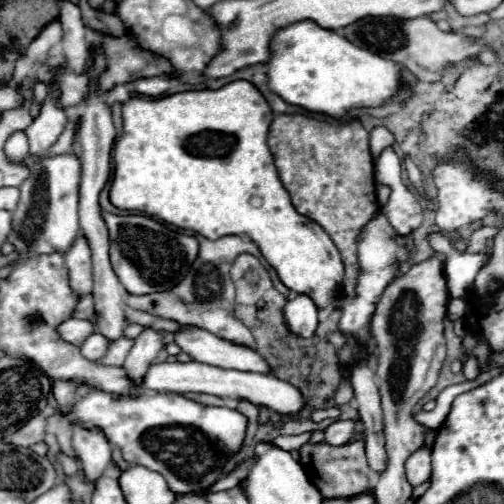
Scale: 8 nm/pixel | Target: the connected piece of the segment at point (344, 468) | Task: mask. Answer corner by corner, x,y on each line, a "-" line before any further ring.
351,441
345,445
327,445
327,443
305,443
299,449
299,463
303,465
309,481
319,489
319,493
325,499
335,499
335,497
343,497
343,499
353,499
357,495
363,495
371,489
371,469
367,465
365,459
365,443
359,441

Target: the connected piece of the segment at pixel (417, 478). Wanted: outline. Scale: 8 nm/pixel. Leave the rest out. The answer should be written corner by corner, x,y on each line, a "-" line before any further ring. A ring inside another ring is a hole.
425,445
419,447
405,465
407,471
407,481
411,487
421,485
423,481
427,481
431,477
431,449
427,449

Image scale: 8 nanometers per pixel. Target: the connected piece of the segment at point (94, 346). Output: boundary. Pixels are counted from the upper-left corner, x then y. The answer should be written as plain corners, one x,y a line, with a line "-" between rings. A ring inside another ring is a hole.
95,331
95,333
91,333
91,337
87,337
87,341
83,341
81,353
83,353
85,359
97,361
97,359
101,359
105,355
107,345
109,345
107,337
103,337
99,331

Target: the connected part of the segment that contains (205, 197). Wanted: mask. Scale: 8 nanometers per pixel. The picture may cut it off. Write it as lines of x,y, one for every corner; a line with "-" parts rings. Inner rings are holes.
233,81
217,91
183,91
159,99
141,95
131,97
123,103
125,133
113,147
115,173
109,199
117,209
137,209
207,239
219,239
233,233
249,235
287,289
311,297
319,309
325,309
339,301
343,263
329,233
299,215
291,205
289,193
277,175
275,159
267,147
271,117
273,111
269,109
269,103
249,81

